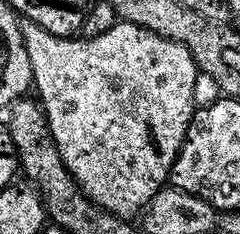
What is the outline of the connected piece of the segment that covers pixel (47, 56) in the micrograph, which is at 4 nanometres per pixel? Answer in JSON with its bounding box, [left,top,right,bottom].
[20,20,199,218]

